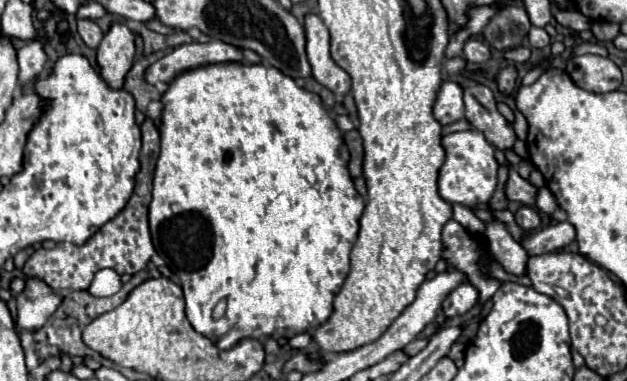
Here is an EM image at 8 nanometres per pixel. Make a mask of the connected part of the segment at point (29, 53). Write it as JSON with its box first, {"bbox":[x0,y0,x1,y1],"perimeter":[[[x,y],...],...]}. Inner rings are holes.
{"bbox":[16,42,48,84],"perimeter":[[[28,42],[24,48],[16,52],[16,58],[18,58],[18,82],[20,84],[34,82],[38,76],[42,76],[44,64],[48,62],[40,42]]]}

